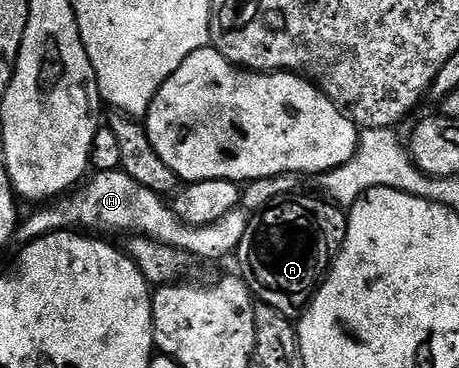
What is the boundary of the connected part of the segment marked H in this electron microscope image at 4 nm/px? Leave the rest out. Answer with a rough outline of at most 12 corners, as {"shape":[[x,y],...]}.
{"shape":[[97,172],[20,221],[22,245],[48,232],[106,228],[196,259],[240,249],[251,216],[187,224],[126,172]]}

